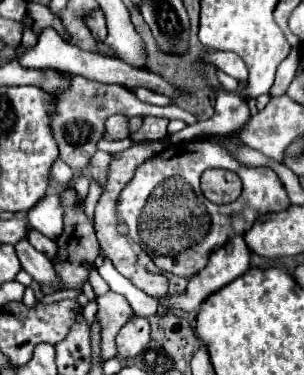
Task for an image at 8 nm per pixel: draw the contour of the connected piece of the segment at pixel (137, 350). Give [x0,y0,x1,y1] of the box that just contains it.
[116,315,150,357]

